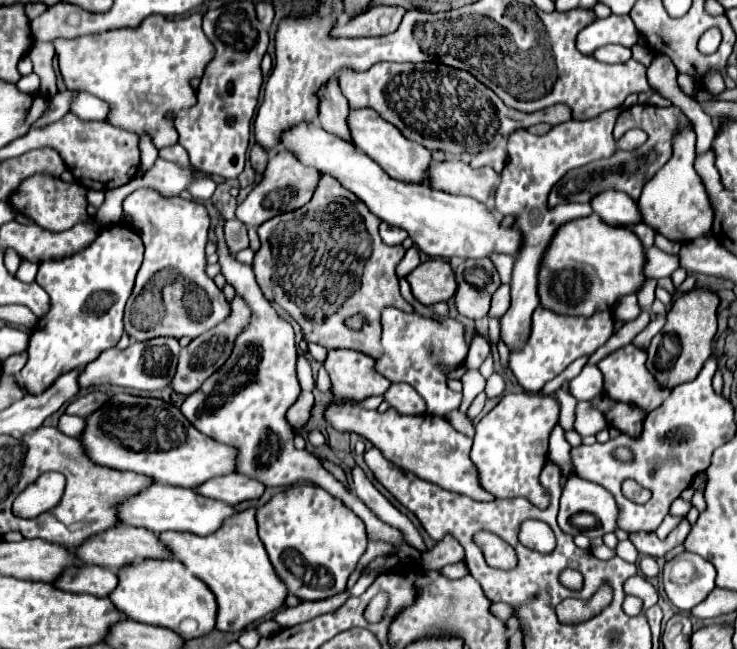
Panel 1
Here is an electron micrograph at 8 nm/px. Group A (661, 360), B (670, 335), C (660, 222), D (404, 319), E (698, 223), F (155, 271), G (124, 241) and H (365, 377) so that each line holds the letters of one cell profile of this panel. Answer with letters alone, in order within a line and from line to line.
A B
C E
D
F
G
H

